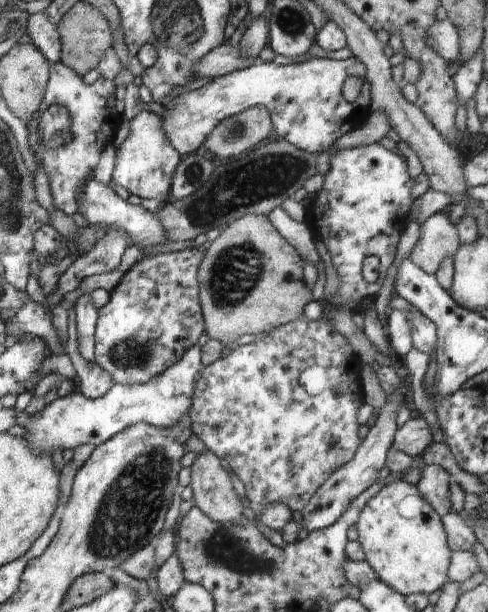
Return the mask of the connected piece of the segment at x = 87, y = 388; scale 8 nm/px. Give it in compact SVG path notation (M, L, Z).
M68 317L68 343L66 343L65 353L76 370L76 376L80 381L80 393L86 398L98 399L105 395L115 384L110 375L101 369L95 362L90 363L80 356L77 347L76 317Z

